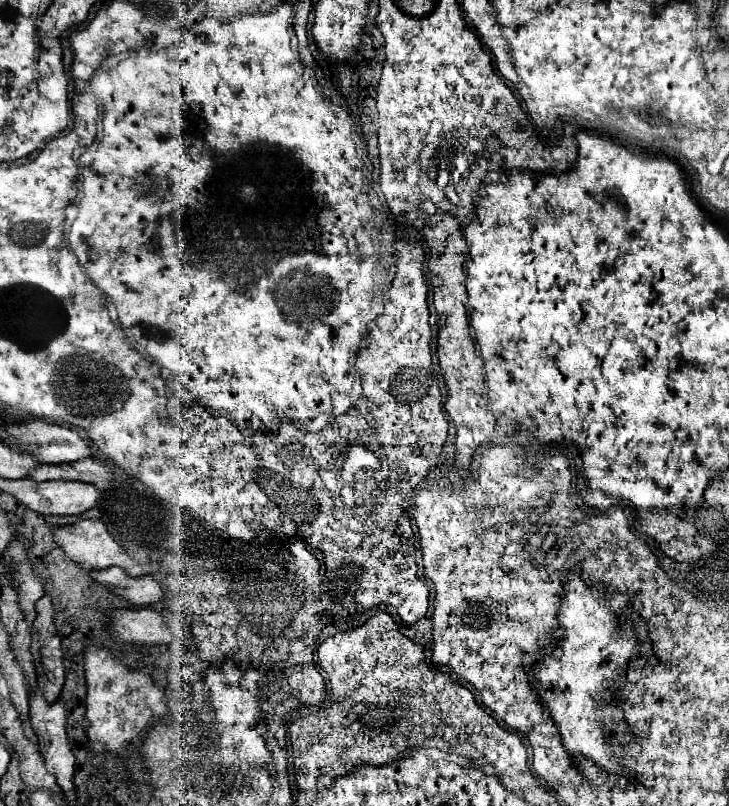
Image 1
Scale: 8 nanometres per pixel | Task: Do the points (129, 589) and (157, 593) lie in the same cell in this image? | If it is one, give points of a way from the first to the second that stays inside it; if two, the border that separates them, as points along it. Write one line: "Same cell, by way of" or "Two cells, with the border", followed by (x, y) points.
Same cell, by way of (142, 593)

